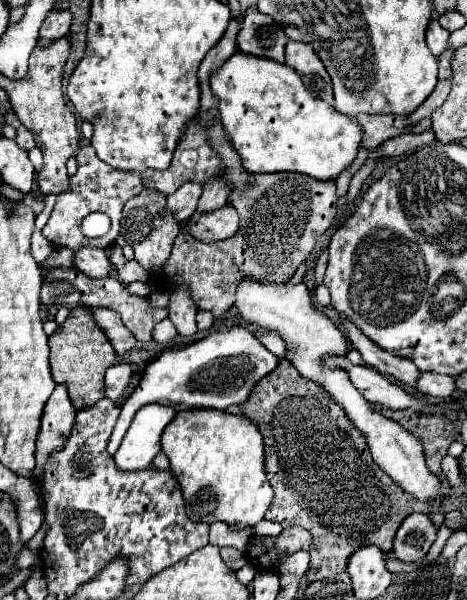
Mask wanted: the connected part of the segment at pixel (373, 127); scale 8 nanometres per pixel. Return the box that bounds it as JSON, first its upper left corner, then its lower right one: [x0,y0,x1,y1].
[356,114,432,148]

